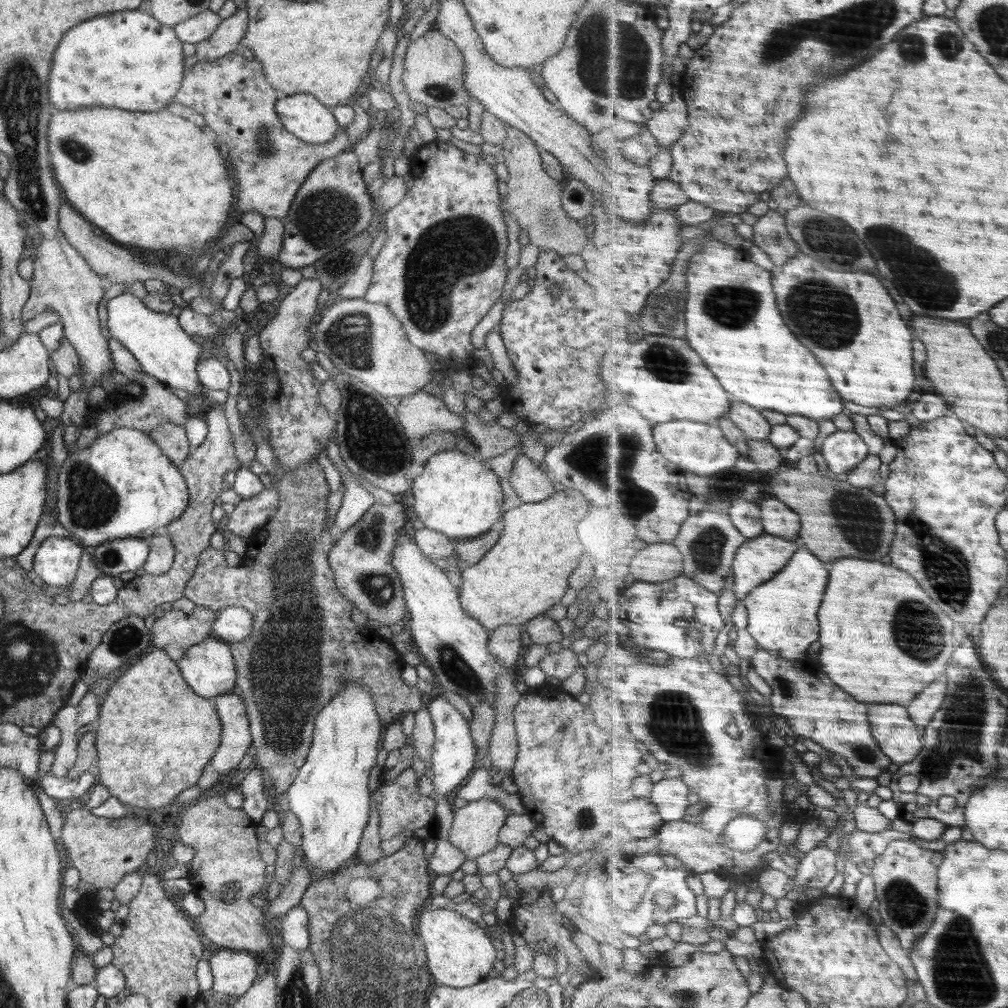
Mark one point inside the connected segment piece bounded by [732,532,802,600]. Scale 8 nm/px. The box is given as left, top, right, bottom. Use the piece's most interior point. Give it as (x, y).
(760, 559)

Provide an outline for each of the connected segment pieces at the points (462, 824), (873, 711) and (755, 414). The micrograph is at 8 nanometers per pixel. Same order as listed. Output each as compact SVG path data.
M490 799L465 802L454 807L453 823L450 829L449 841L460 849L468 860L490 852L499 843L499 832L505 823L507 814L504 807Z
M892 703L867 704L873 733L893 762L900 767L919 757L925 749L920 726L910 716L908 707Z
M734 402L734 410L728 416L749 438L766 441L772 435L774 426L762 416L762 412L750 404Z

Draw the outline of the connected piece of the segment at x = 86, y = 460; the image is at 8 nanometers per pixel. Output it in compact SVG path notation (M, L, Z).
M118 428L98 436L90 447L68 454L62 467L57 469L58 522L88 549L115 538L136 537L148 540L154 535L156 528L174 522L189 503L187 485L181 470L178 470L146 433L132 428Z

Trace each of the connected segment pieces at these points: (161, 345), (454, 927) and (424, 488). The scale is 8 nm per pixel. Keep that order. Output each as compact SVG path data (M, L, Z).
M130 291L113 297L108 303L109 319L107 325L109 326L109 335L115 338L116 341L122 343L139 362L141 369L152 375L161 384L169 388L178 388L178 390L185 390L189 394L201 394L202 387L198 375L197 366L200 359L200 352L202 345L198 345L190 334L186 333L178 323L178 317L171 313L154 312L150 310L138 297L133 295Z
M449 909L423 910L416 921L419 938L427 954L427 966L435 984L464 988L486 980L497 962L491 934Z
M458 450L434 454L428 458L424 471L411 484L414 505L411 514L415 514L422 524L430 530L455 539L475 537L488 532L496 523L502 521L502 503L506 499L497 474L480 459Z

